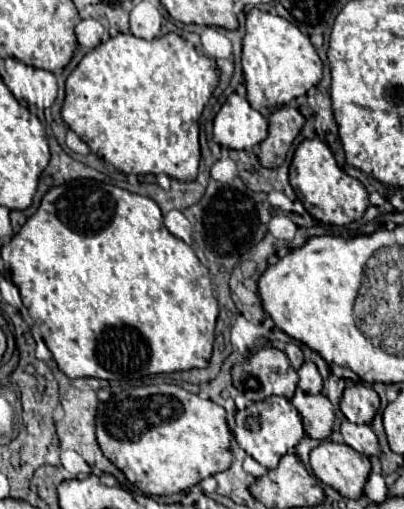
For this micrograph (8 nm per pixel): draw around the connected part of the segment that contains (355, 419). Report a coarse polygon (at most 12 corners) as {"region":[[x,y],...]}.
{"region":[[365,385],[343,391],[341,413],[351,423],[371,423],[379,395]]}

